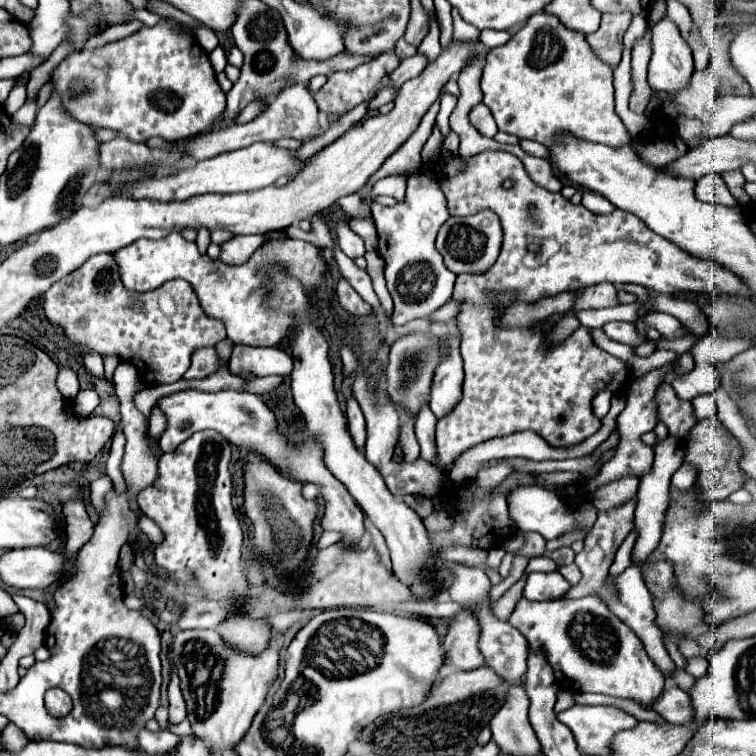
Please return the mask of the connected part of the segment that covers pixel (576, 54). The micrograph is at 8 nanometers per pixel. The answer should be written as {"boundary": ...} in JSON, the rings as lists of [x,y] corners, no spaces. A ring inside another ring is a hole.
{"boundary":[[[548,12],[534,14],[528,22],[510,38],[508,44],[492,48],[486,56],[482,68],[480,88],[484,92],[484,104],[490,108],[498,130],[514,134],[518,138],[536,140],[544,146],[554,146],[562,134],[570,134],[584,142],[600,142],[608,146],[624,146],[630,142],[630,136],[614,112],[614,86],[612,86],[612,68],[606,62],[600,62],[592,48],[586,42],[582,32],[572,32],[556,16]]]}

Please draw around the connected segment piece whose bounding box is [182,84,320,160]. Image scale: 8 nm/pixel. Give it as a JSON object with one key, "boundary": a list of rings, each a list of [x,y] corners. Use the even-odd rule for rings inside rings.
{"boundary":[[[308,84],[304,86],[288,86],[282,90],[266,108],[264,114],[260,114],[256,120],[248,124],[234,124],[228,130],[218,130],[218,132],[208,132],[208,134],[198,134],[194,138],[186,138],[186,154],[192,156],[194,160],[206,160],[222,152],[238,150],[244,146],[250,146],[254,142],[272,142],[278,138],[296,138],[296,140],[310,140],[312,136],[318,136],[320,132],[320,122],[318,122],[318,106],[314,100],[314,94],[308,90]]]}

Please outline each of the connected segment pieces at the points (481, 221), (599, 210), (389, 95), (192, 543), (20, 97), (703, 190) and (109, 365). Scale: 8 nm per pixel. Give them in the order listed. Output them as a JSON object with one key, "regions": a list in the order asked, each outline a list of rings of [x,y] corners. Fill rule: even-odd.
{"regions":[[[[480,210],[466,218],[448,218],[442,224],[436,240],[436,248],[442,254],[446,268],[452,270],[454,274],[486,272],[496,262],[500,246],[502,246],[502,226],[500,218],[492,210]]],[[[588,190],[582,194],[582,206],[588,208],[590,212],[594,212],[594,214],[608,214],[608,212],[612,212],[612,202],[608,202],[600,194],[588,192]]],[[[386,86],[386,88],[382,88],[380,92],[378,92],[378,96],[368,104],[368,112],[372,112],[372,110],[378,110],[382,104],[388,104],[388,102],[392,102],[394,100],[394,96],[396,96],[396,92],[394,92],[394,86]]],[[[214,430],[192,434],[174,452],[162,454],[158,462],[158,478],[156,482],[152,482],[152,486],[146,486],[138,494],[138,506],[150,520],[154,520],[162,528],[164,542],[154,550],[154,560],[166,572],[166,576],[176,580],[184,594],[200,598],[214,596],[216,600],[228,600],[228,592],[234,592],[236,604],[242,604],[242,600],[250,594],[252,588],[246,580],[240,560],[244,538],[240,522],[232,508],[232,478],[228,472],[230,458],[232,446],[222,434]]],[[[26,70],[26,72],[18,78],[16,86],[10,90],[10,96],[8,96],[8,98],[6,98],[6,102],[2,104],[2,108],[6,110],[6,114],[8,114],[8,116],[16,114],[16,112],[24,106],[24,102],[26,102],[26,84],[28,84],[30,74],[32,74],[32,70]]],[[[706,174],[704,178],[696,180],[696,198],[704,202],[722,204],[728,208],[736,208],[736,198],[730,194],[728,186],[724,186],[724,180],[720,174]]],[[[107,355],[103,357],[104,362],[104,371],[105,371],[105,379],[113,384],[113,373],[118,364],[121,362],[116,356]]]]}

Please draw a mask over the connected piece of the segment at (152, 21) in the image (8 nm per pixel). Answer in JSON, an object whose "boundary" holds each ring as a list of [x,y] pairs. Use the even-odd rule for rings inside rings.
{"boundary":[[[143,8],[134,9],[134,18],[141,21],[143,25],[153,27],[165,18],[149,12]]]}

